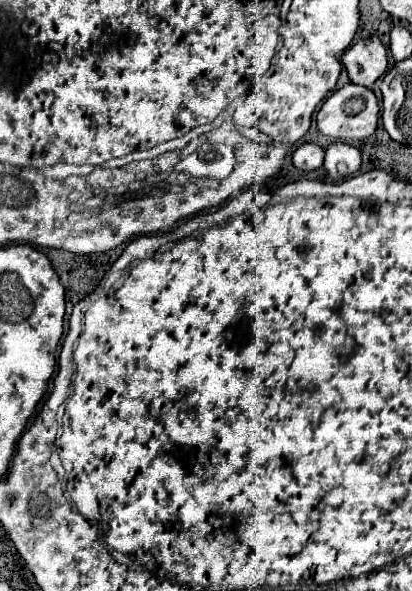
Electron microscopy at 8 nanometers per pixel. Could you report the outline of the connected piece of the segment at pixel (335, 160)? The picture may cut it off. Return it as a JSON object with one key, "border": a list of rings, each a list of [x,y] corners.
{"border":[[[332,143],[326,149],[326,157],[324,157],[324,167],[328,171],[328,175],[336,181],[344,179],[346,175],[352,175],[360,169],[360,151],[348,143]]]}

